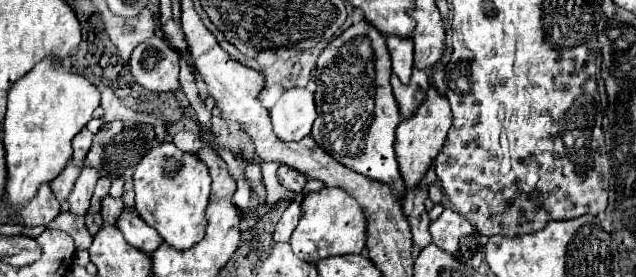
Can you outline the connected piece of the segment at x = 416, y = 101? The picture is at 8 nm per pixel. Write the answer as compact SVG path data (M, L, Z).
M414 69L410 85L404 85L396 75L392 75L392 87L394 87L394 97L402 117L410 119L416 113L416 107L420 107L422 99L426 97L426 91L430 89L430 81L424 71Z

